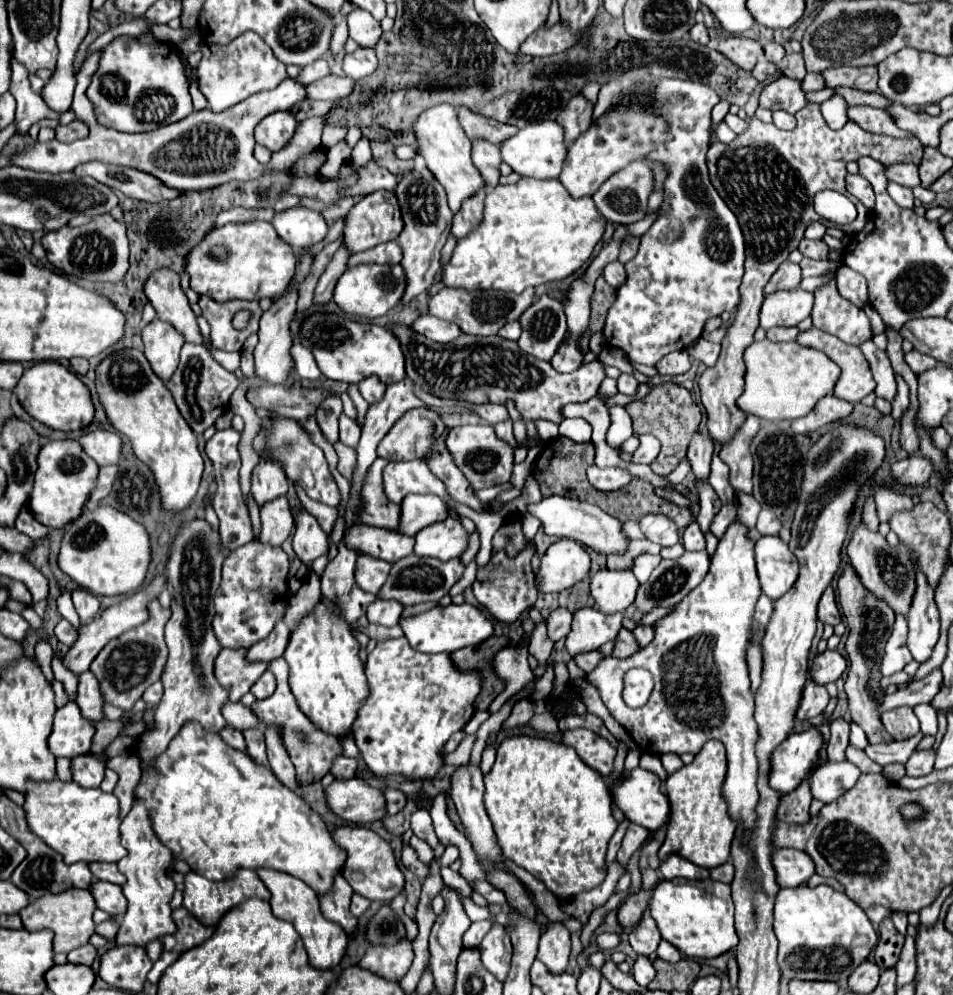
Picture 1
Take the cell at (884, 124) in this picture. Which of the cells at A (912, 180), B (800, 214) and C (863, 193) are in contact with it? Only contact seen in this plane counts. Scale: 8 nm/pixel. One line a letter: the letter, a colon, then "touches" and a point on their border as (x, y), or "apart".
A: apart
B: touches (877, 133)
C: apart

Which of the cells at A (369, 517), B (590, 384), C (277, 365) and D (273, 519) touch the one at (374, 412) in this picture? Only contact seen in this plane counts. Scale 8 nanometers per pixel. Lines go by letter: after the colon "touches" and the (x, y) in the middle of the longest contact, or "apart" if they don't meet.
A: touches (362, 490)
B: touches (411, 380)
C: apart
D: apart

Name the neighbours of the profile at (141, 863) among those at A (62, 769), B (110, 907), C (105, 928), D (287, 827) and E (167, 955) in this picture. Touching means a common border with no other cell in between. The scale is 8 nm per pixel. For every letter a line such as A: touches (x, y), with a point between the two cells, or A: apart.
A: apart
B: touches (126, 899)
C: touches (118, 928)
D: touches (154, 830)
E: touches (175, 924)

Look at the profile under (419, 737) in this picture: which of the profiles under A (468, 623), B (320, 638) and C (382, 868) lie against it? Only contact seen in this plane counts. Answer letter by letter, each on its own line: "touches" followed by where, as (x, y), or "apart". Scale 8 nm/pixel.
A: touches (421, 651)
B: touches (364, 698)
C: apart

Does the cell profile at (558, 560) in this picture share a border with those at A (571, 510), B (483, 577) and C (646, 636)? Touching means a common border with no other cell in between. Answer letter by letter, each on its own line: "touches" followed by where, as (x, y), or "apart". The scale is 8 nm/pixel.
A: touches (574, 540)
B: touches (536, 583)
C: apart

